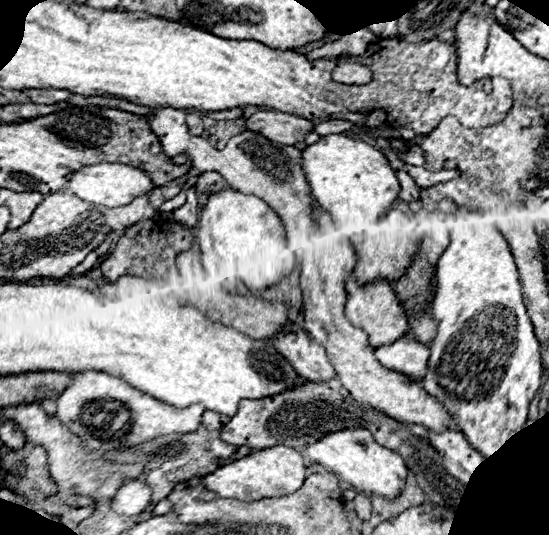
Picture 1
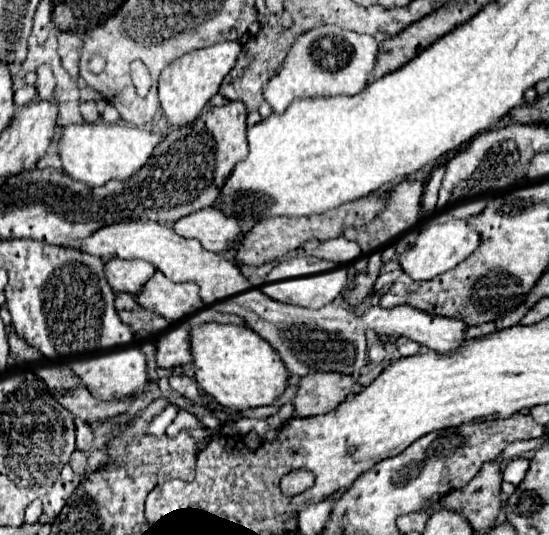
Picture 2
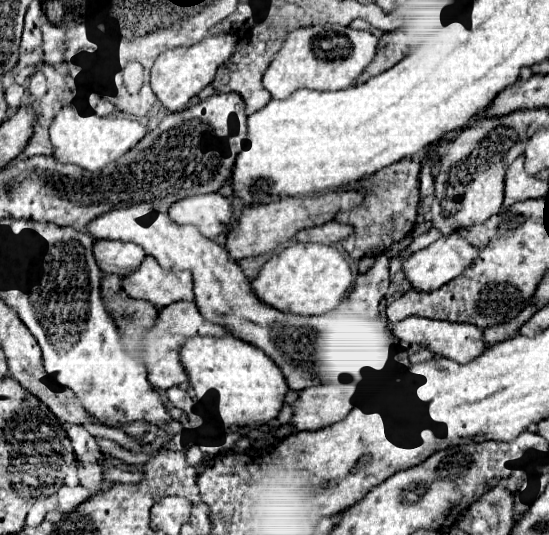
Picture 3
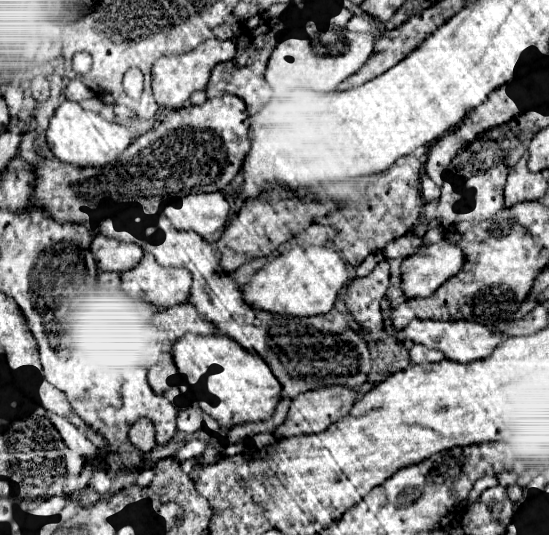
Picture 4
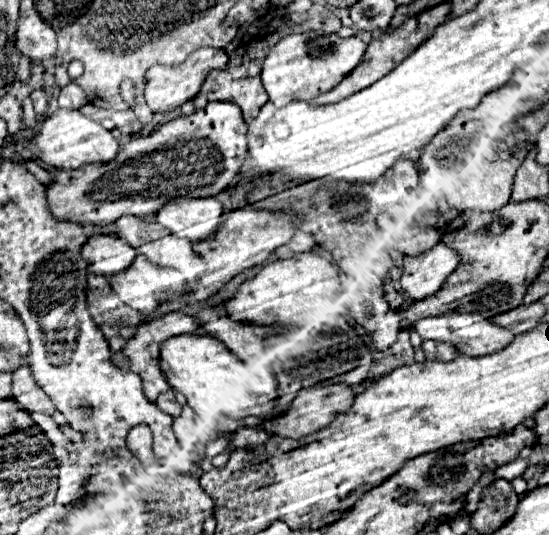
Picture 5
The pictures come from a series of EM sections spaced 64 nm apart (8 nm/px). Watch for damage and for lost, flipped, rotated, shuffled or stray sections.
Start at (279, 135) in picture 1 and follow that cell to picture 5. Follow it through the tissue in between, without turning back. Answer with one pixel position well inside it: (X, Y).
(311, 412)

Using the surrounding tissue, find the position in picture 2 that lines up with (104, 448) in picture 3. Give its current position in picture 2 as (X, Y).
(102, 437)

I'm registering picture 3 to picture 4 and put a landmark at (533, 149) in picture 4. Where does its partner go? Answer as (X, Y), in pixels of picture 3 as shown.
(533, 149)

